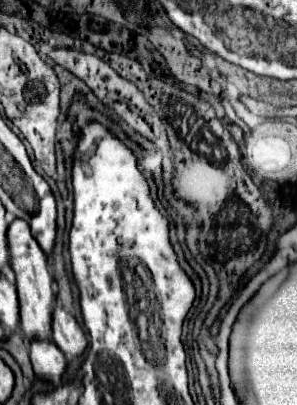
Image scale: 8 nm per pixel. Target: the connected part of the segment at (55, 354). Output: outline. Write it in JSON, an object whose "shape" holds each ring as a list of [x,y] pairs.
{"shape":[[[30,341],[30,361],[34,373],[44,379],[60,379],[66,369],[64,353],[54,345],[54,341]]]}

